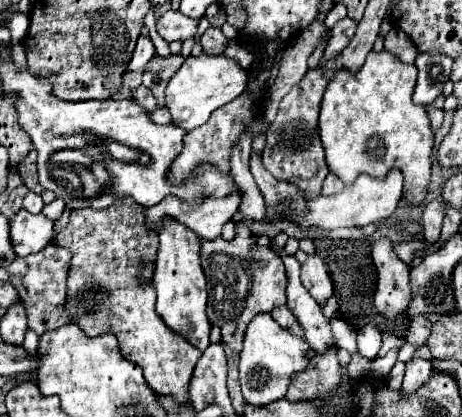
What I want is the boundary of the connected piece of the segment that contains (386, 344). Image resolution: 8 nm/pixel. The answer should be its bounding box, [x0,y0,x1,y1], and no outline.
[379,333,405,357]

